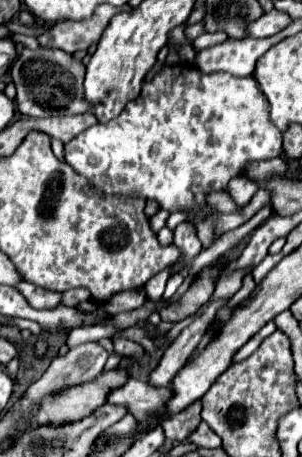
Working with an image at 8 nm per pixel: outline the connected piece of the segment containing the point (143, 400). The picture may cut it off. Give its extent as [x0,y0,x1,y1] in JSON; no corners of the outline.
[107,377,171,419]

